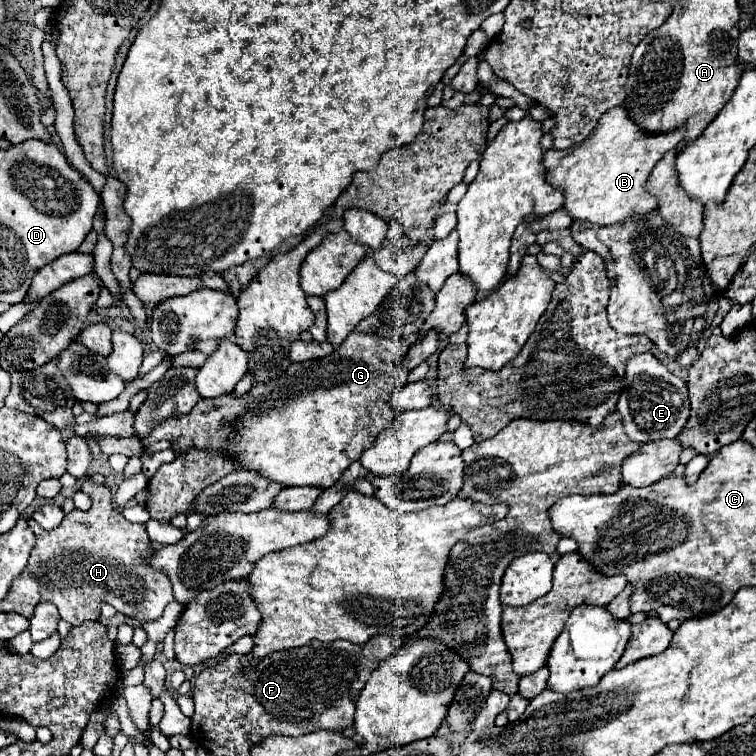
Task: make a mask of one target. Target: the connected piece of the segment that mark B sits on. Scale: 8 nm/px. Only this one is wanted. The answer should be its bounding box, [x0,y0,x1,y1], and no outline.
[543,104,685,226]

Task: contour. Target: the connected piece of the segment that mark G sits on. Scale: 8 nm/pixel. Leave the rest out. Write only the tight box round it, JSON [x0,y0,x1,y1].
[143,332,411,486]

